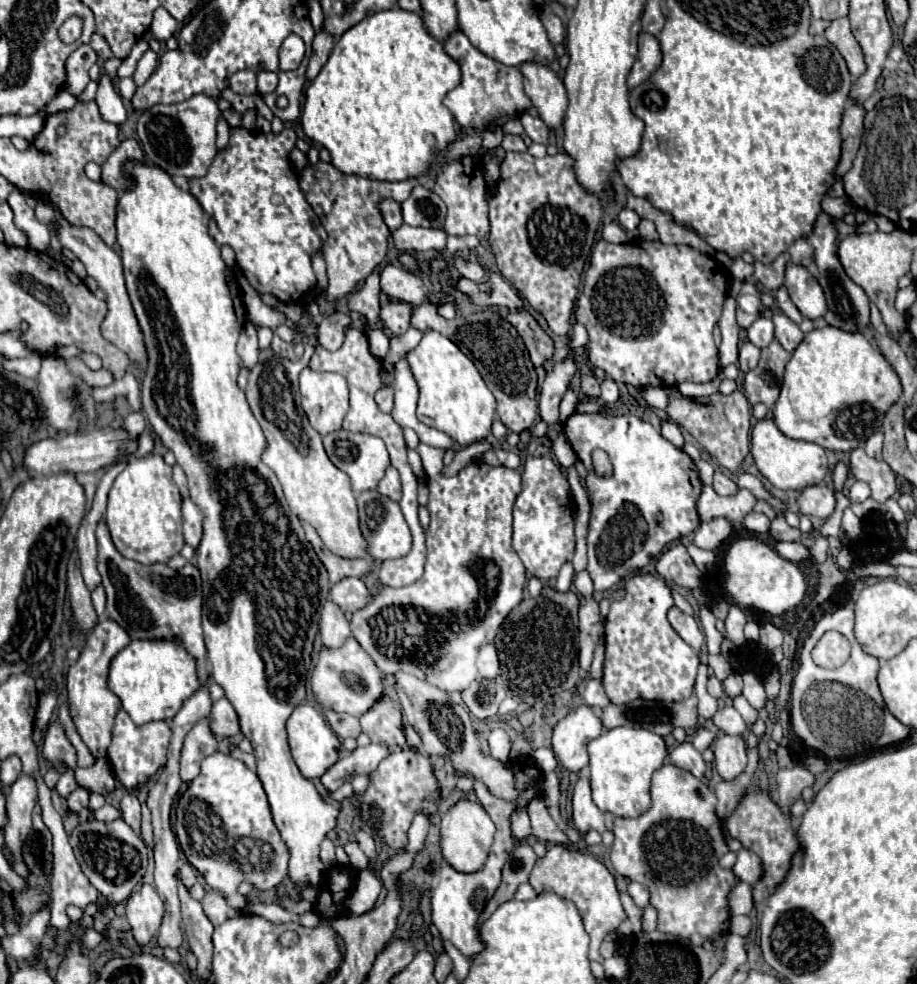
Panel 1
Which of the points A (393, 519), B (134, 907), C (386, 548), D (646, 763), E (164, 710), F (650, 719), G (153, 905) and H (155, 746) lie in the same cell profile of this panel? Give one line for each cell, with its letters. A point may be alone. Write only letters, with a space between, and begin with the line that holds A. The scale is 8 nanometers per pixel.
A C
B G
D
E
F
H

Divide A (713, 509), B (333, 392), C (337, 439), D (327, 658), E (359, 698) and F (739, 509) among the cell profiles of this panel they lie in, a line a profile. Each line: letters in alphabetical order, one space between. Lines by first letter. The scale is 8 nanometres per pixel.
A F
B
C
D E

